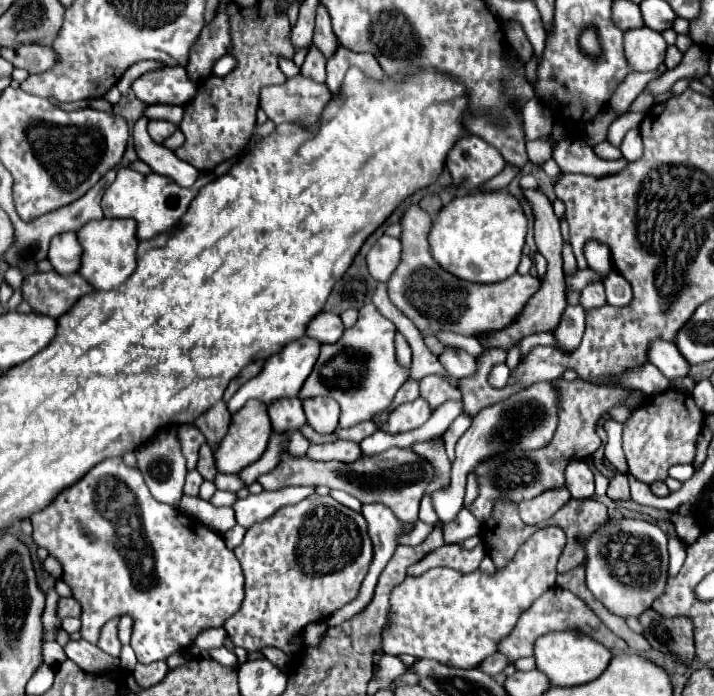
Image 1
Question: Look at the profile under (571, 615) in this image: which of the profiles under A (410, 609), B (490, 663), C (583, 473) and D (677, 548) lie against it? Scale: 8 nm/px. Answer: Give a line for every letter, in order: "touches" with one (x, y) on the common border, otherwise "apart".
A: touches (519, 616)
B: touches (503, 655)
C: apart
D: apart

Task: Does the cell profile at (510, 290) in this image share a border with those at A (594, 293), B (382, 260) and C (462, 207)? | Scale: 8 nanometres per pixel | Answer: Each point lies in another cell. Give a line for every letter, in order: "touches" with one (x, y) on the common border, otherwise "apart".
A: apart
B: touches (399, 260)
C: touches (451, 272)

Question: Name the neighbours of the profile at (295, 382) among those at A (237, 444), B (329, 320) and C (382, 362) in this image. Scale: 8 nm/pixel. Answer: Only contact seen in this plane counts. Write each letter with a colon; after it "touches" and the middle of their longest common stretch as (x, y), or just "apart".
A: touches (248, 401)
B: touches (313, 338)
C: touches (311, 370)

